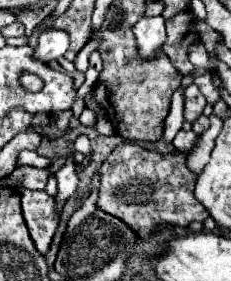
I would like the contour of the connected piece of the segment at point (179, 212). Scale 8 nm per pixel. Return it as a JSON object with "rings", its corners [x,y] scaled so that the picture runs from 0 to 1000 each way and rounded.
{"rings":[[[528,505],[433,598],[424,740],[545,790],[606,847],[641,847],[675,797],[762,797],[805,811],[823,790],[883,790],[909,769],[840,705],[840,662],[848,619],[805,598],[805,548],[684,548],[615,512]]]}

